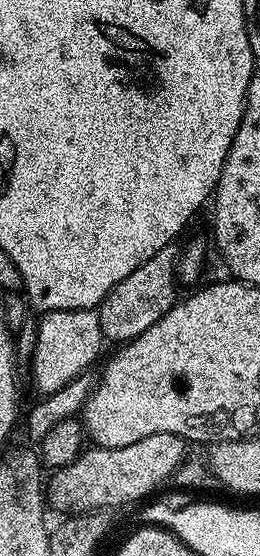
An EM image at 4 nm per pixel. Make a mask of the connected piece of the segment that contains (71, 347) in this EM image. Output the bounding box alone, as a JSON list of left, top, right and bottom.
[30,310,105,395]

